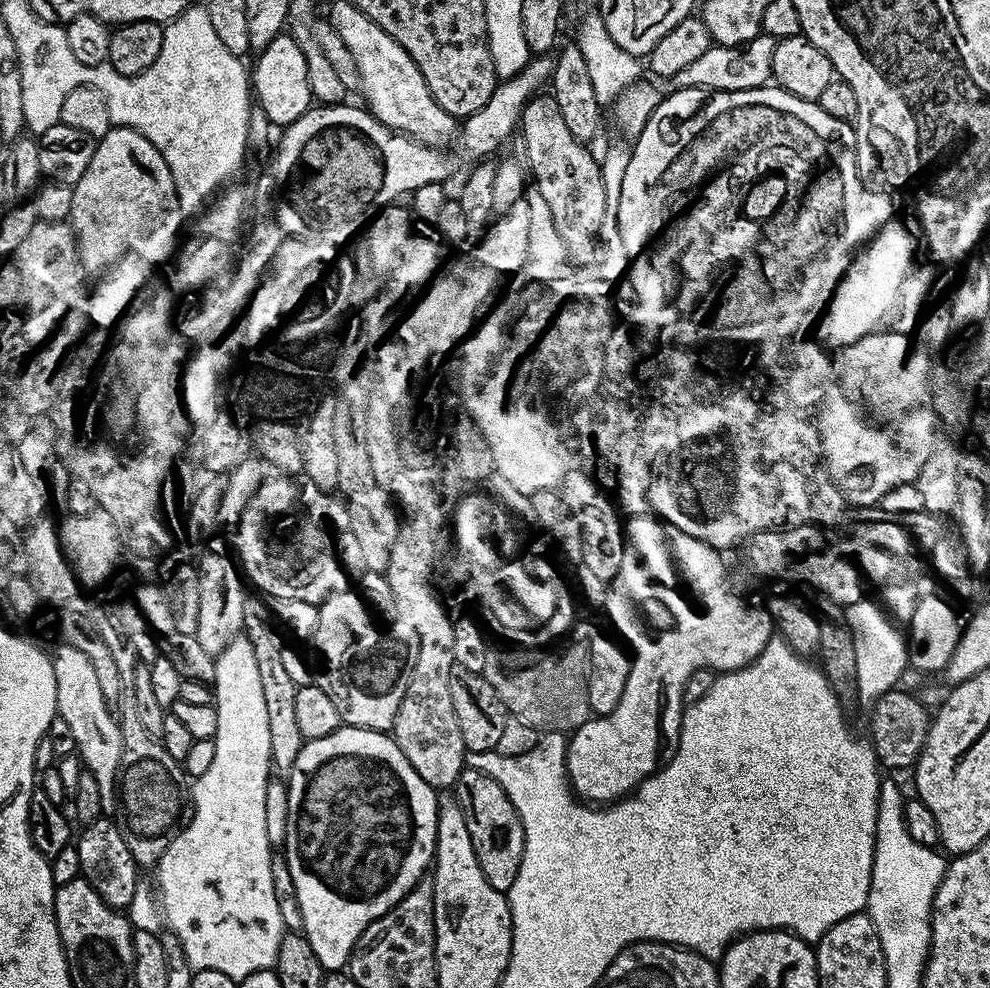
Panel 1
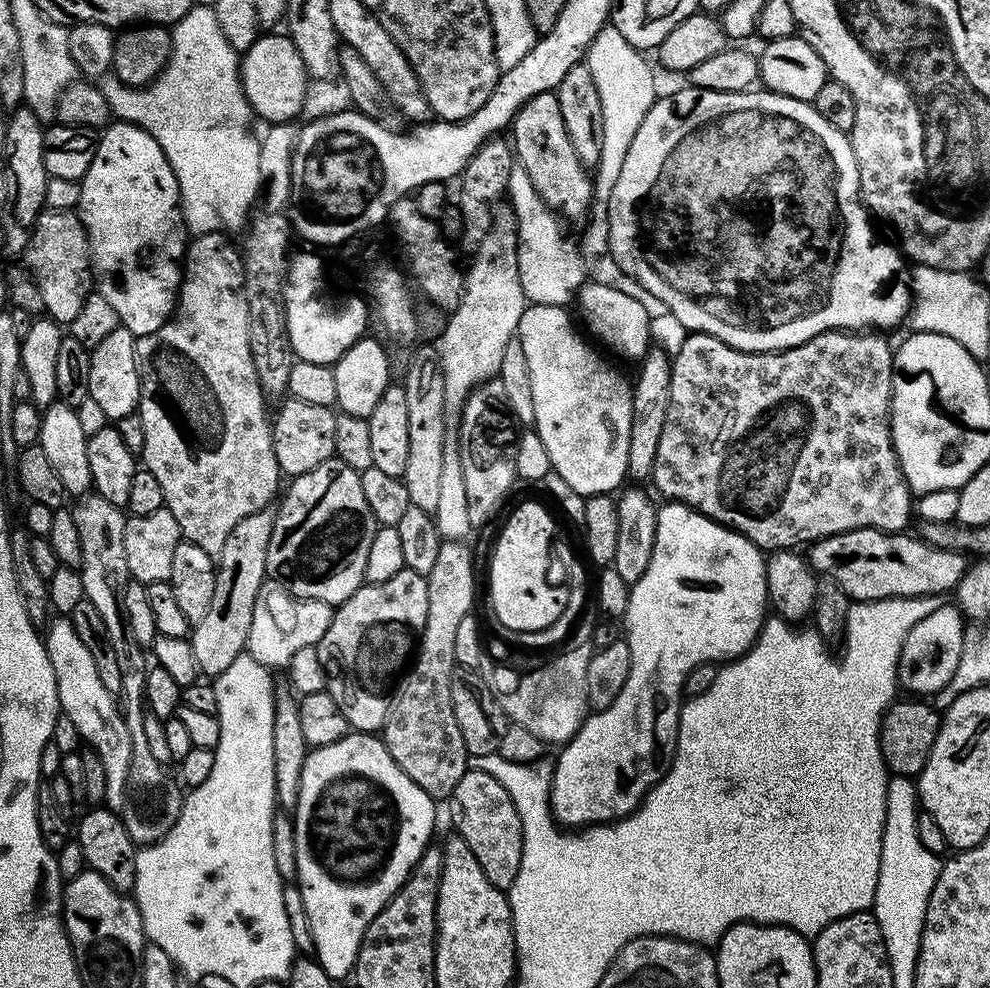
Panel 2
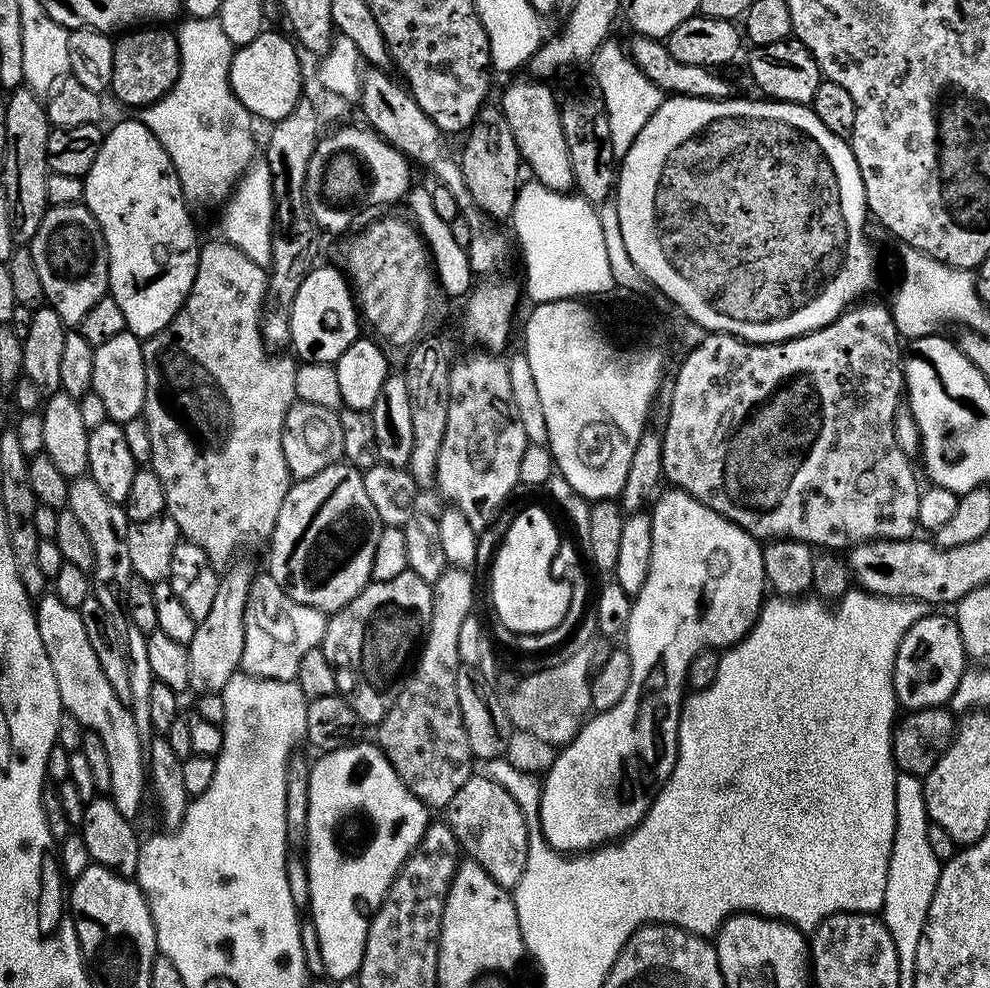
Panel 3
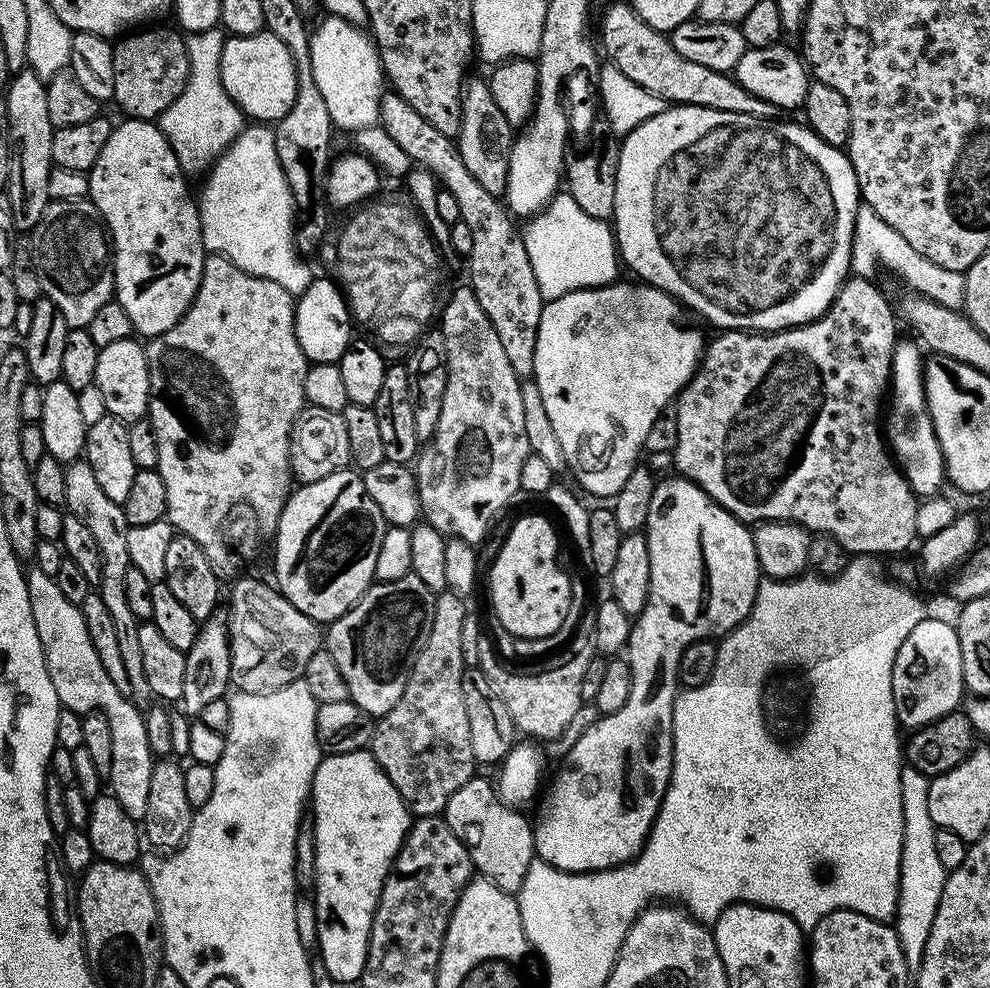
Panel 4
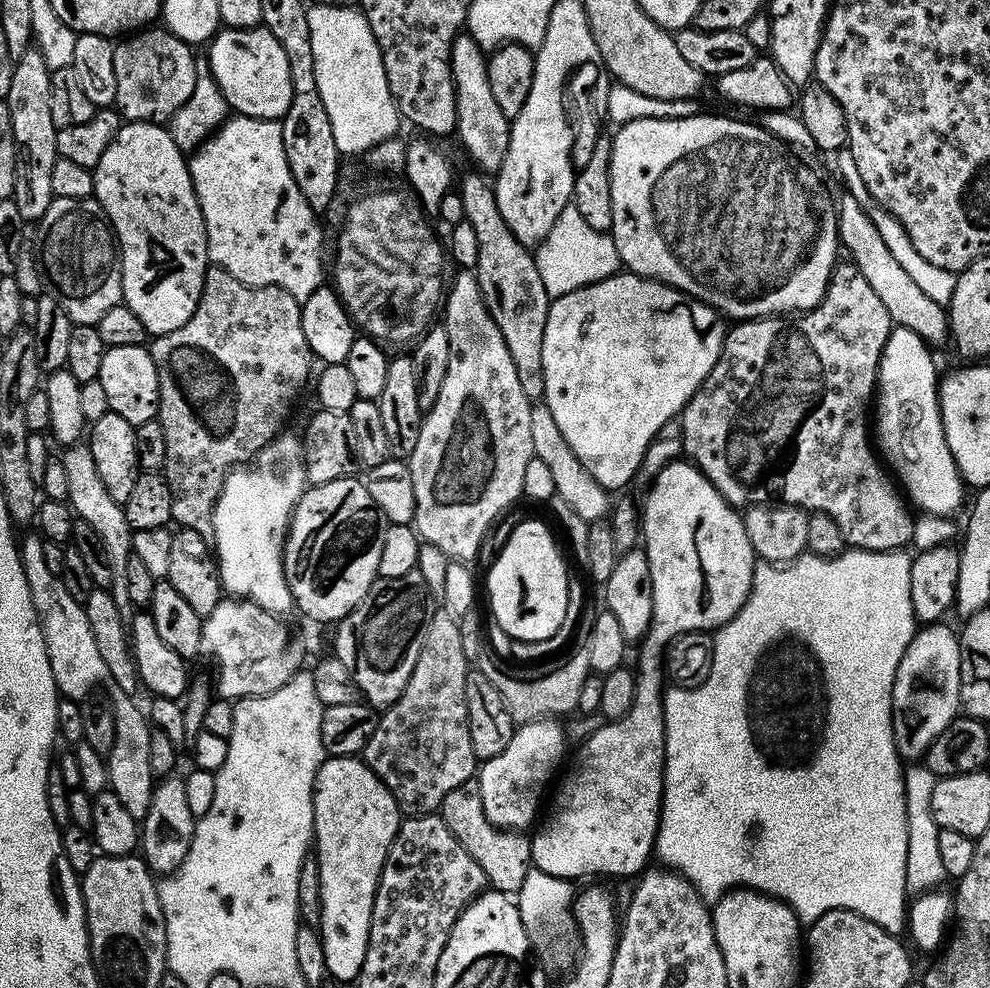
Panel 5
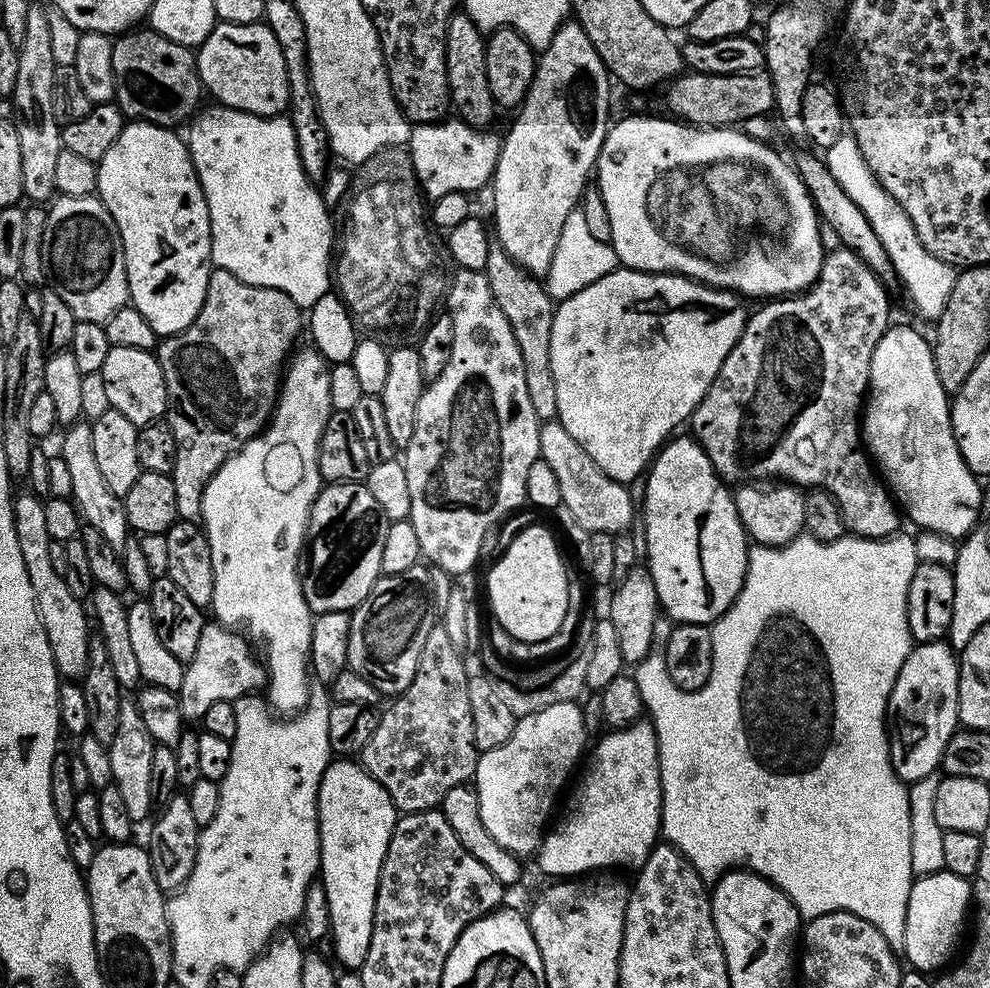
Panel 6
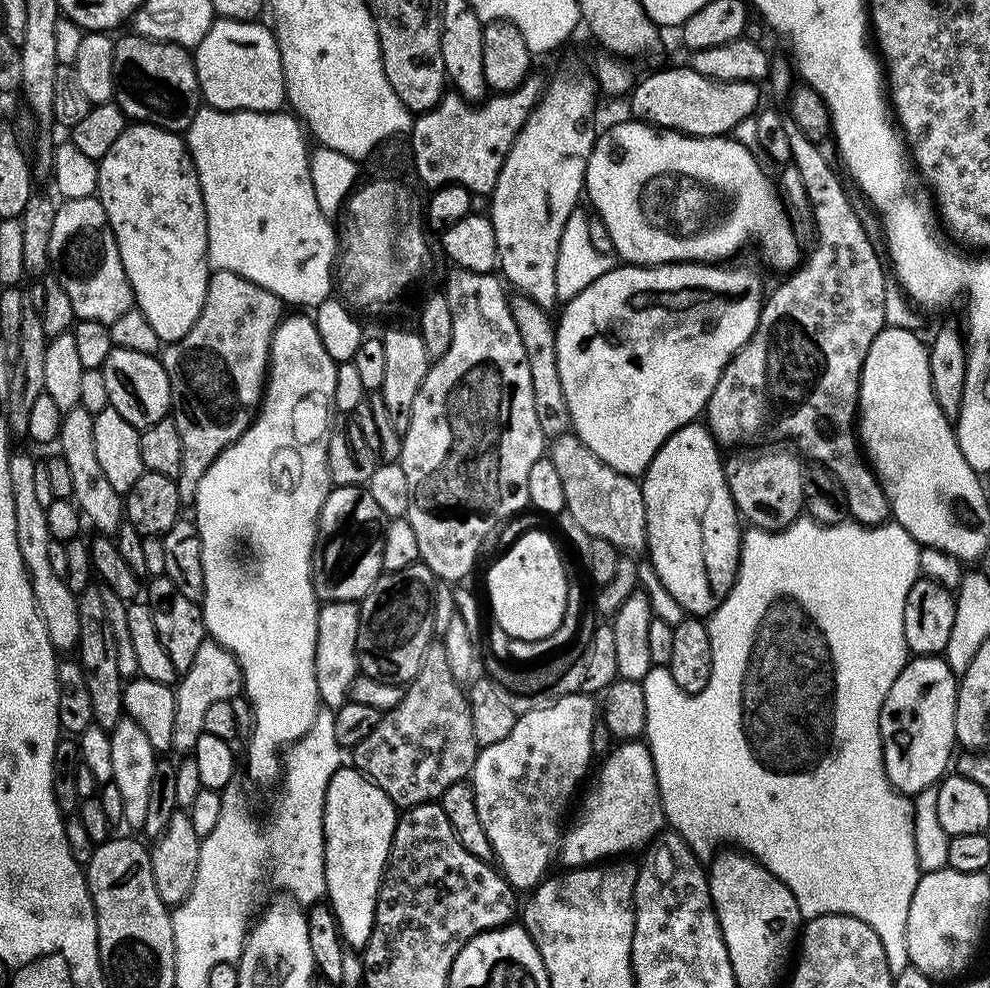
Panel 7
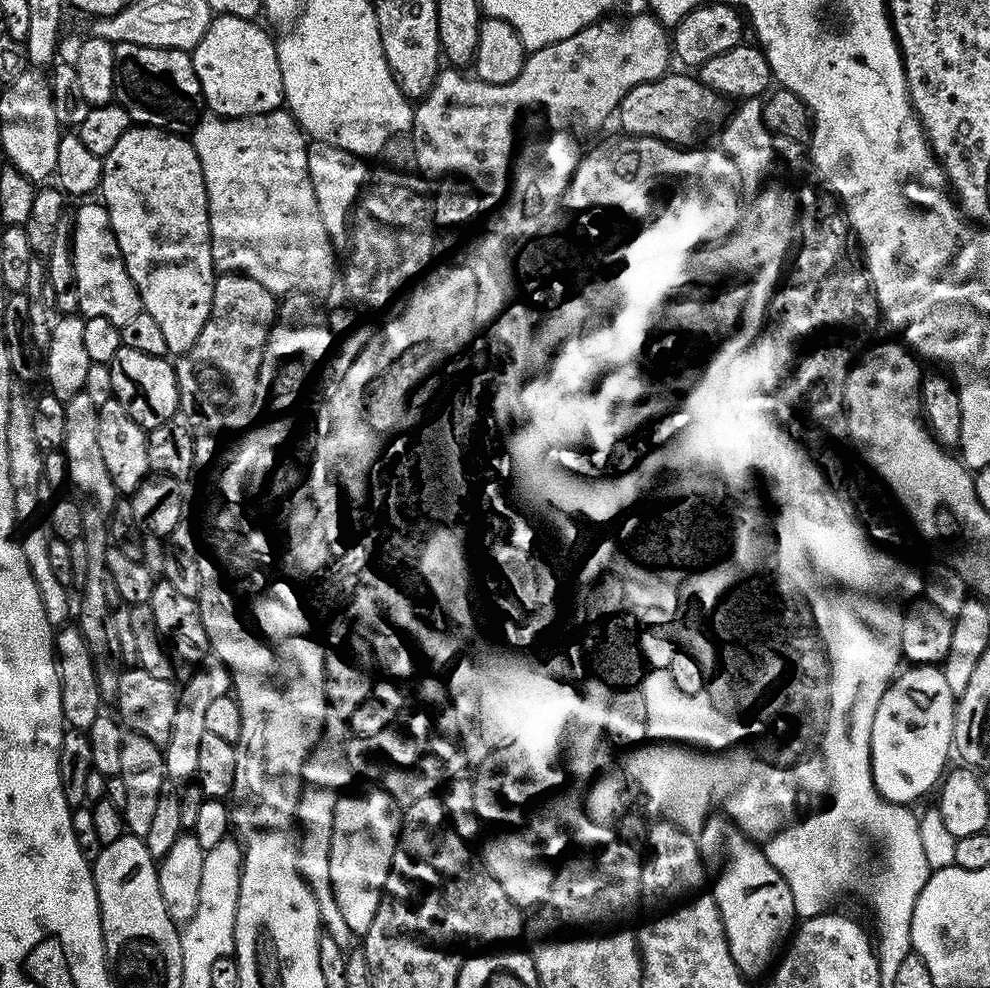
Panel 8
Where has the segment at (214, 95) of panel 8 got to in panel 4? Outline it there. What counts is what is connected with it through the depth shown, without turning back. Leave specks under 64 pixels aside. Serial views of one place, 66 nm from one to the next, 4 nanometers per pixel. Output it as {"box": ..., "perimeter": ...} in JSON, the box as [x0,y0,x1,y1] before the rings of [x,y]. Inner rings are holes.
{"box":[220,30,296,122],"perimeter":[[[267,30],[253,36],[229,35],[224,41],[220,77],[226,94],[240,107],[245,117],[256,122],[278,122],[294,106],[296,71],[290,50]]]}

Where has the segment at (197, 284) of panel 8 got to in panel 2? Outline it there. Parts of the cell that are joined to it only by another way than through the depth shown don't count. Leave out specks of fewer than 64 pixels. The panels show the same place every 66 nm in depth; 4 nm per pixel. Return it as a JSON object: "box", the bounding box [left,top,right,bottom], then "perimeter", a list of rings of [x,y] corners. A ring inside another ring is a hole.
{"box":[78,122,190,338],"perimeter":[[[112,122],[103,129],[102,134],[104,134],[104,137],[99,137],[96,145],[96,153],[90,162],[90,166],[86,170],[86,174],[78,181],[80,185],[78,215],[81,222],[84,223],[84,228],[88,231],[88,242],[92,246],[95,267],[98,269],[99,275],[100,272],[104,275],[101,280],[99,277],[99,287],[102,289],[106,299],[110,302],[110,306],[114,306],[114,310],[118,314],[121,325],[132,331],[138,338],[149,336],[160,329],[173,315],[174,309],[178,303],[178,293],[180,291],[180,282],[182,279],[182,265],[186,260],[186,253],[190,243],[189,233],[184,227],[184,214],[180,210],[178,182],[174,178],[174,170],[170,170],[170,162],[166,162],[166,154],[162,154],[158,142],[154,142],[154,138],[150,138],[150,134],[146,134],[146,130],[142,130],[136,124]]]}

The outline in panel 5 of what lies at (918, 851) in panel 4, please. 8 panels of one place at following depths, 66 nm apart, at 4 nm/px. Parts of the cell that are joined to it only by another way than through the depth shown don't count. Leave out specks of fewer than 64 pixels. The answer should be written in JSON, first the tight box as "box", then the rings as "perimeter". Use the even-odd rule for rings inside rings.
{"box":[904,762,945,894],"perimeter":[[[912,762],[904,768],[904,797],[906,798],[906,886],[909,893],[923,894],[945,883],[942,870],[942,853],[938,851],[940,828],[934,822],[930,810],[930,798],[934,798],[937,776],[922,762]]]}

